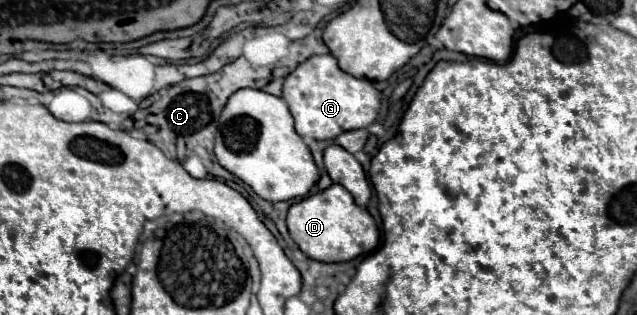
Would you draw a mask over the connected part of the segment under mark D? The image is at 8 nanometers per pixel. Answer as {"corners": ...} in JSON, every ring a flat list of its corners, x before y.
{"corners":[[333,183,325,191,293,203,287,213,287,227,297,247,307,257,323,263,351,261,359,255,373,253,379,245,379,229,375,225,375,219,367,209,355,205,351,193,337,183]]}

